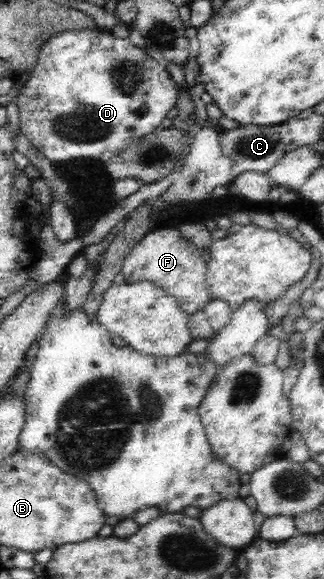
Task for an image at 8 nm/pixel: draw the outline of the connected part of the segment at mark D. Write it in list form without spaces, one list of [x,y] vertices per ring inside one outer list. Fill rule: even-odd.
[[[96,27],[82,28],[82,30],[66,30],[56,34],[54,38],[48,39],[48,42],[41,46],[40,54],[36,62],[36,68],[31,70],[32,78],[25,82],[19,97],[17,98],[18,112],[21,123],[21,132],[49,161],[60,166],[60,162],[76,160],[76,158],[94,158],[102,160],[104,156],[116,154],[117,151],[126,150],[132,142],[142,138],[144,134],[150,134],[162,124],[163,120],[171,108],[176,106],[178,100],[178,86],[172,78],[170,71],[166,69],[166,63],[152,58],[145,49],[133,45],[130,39],[117,38],[110,31],[104,31]]]

